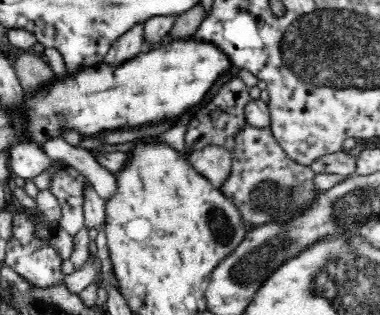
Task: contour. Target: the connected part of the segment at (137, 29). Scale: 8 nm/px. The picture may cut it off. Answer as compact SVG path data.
M138 23L112 43L103 60L113 67L122 64L125 60L134 58L143 50L145 50L144 23Z

